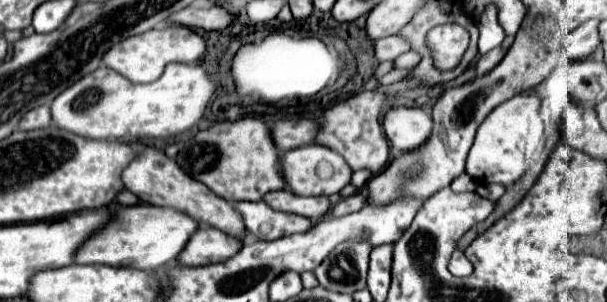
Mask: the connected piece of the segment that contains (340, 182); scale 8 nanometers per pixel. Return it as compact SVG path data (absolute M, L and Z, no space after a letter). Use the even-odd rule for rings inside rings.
M311 144L311 146L301 146L295 150L289 150L281 158L281 166L287 178L287 186L299 196L331 196L341 192L353 176L353 170L349 164L345 164L343 156L333 152L327 146L321 144Z

